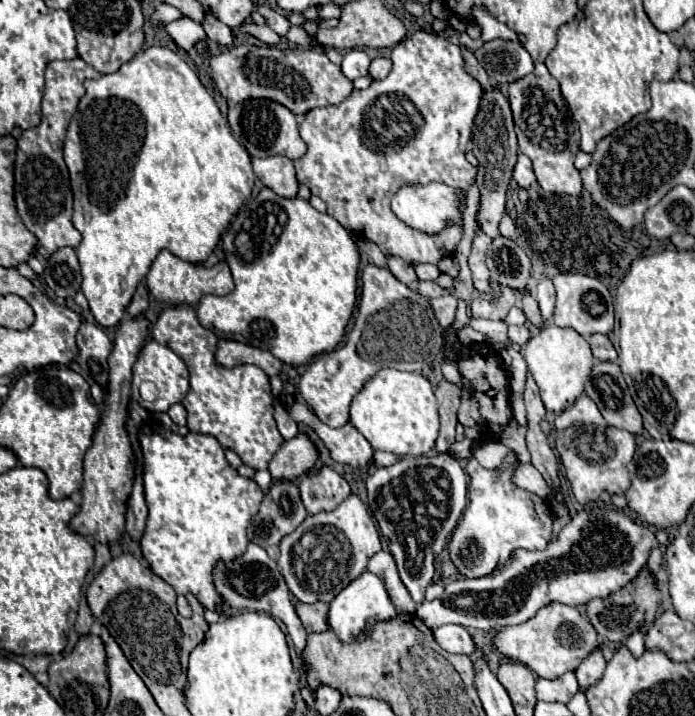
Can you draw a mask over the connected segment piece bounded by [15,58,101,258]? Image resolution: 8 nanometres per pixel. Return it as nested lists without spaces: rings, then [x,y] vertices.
[[[81,58],[55,60],[45,70],[45,96],[41,124],[21,132],[17,140],[15,156],[15,204],[25,228],[37,236],[37,256],[49,258],[59,248],[75,248],[81,242],[81,234],[71,224],[73,194],[69,184],[69,172],[63,160],[63,140],[71,116],[77,110],[79,98],[85,94],[83,82],[87,78],[99,78],[93,66]]]

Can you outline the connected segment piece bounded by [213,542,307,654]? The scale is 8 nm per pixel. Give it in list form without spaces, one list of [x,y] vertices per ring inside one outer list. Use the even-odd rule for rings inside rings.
[[[251,542],[243,556],[235,558],[233,562],[219,562],[217,568],[213,570],[213,578],[215,578],[215,588],[223,596],[225,604],[229,604],[231,608],[247,608],[247,610],[255,610],[255,612],[265,612],[265,614],[271,614],[273,618],[281,620],[287,626],[287,632],[295,644],[297,654],[303,652],[305,642],[307,642],[307,632],[305,632],[301,620],[297,618],[297,612],[293,606],[293,596],[285,584],[285,578],[279,570],[277,562],[265,552],[265,548]]]

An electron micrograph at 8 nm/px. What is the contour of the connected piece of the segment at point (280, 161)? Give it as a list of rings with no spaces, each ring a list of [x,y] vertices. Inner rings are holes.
[[[285,156],[253,158],[253,172],[275,194],[279,194],[283,198],[297,196],[299,182],[295,178],[295,168],[289,158],[285,158]]]

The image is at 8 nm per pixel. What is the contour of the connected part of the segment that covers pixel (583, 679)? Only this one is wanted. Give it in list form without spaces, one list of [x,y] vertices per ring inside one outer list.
[[[597,648],[575,670],[579,686],[589,688],[589,686],[597,684],[601,680],[601,676],[603,676],[603,670],[605,670],[605,656],[603,656],[603,650]]]

